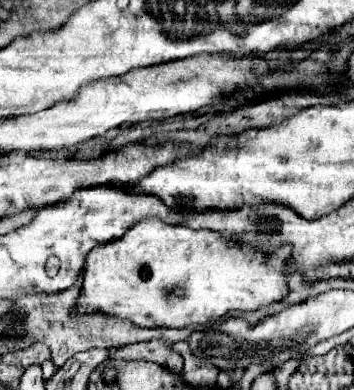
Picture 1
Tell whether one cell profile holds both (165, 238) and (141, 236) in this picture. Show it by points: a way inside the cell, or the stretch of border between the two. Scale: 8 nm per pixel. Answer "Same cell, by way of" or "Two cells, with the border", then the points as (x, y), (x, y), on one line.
Same cell, by way of (153, 236)

